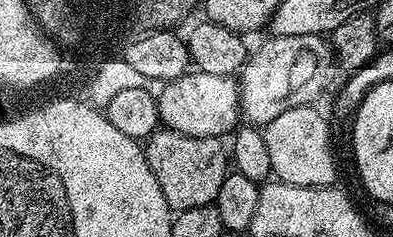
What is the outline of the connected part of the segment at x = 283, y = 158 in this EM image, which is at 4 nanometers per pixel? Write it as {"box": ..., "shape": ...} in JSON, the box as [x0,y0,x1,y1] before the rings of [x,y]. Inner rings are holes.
{"box":[264,106,336,187],"shape":[[[315,106],[286,109],[264,128],[270,152],[273,176],[281,183],[295,187],[330,187],[336,179],[336,155],[332,152],[332,135],[328,123],[316,112]]]}

